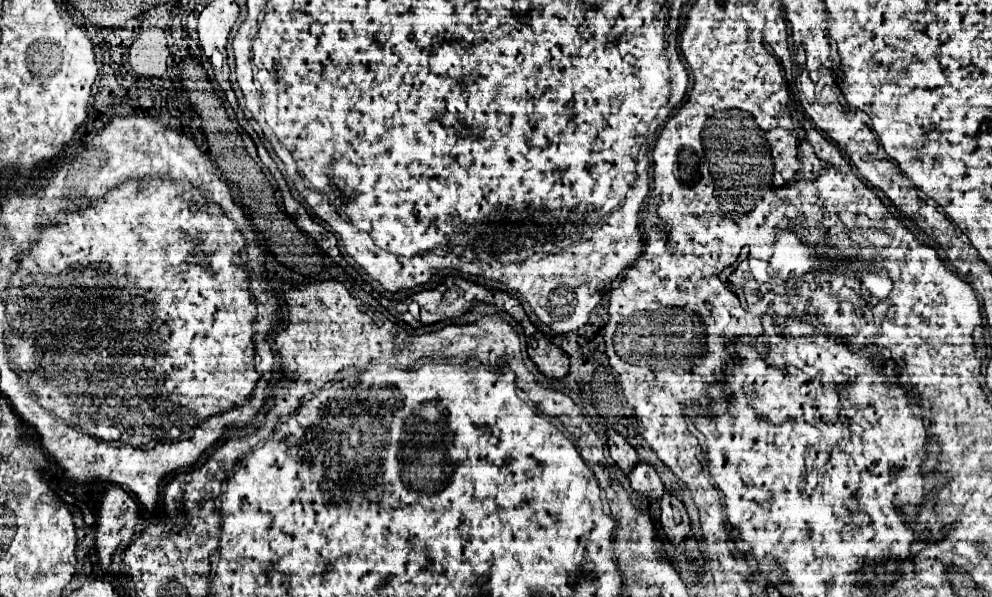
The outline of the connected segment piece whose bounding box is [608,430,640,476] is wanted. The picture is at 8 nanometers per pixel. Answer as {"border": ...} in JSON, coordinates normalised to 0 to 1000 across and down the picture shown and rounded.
{"border":[[[613,720],[613,750],[615,750],[615,764],[619,767],[619,774],[625,781],[625,787],[631,797],[645,774],[641,754],[625,727],[621,727],[619,720]]]}

